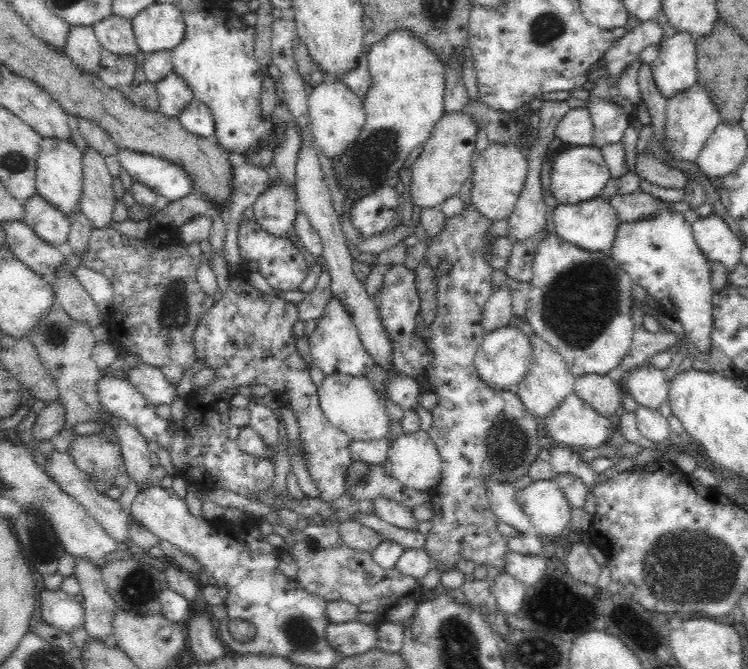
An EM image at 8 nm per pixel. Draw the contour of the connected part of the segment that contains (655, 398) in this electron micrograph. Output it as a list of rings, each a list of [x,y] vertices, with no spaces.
[[[645,364],[628,372],[621,385],[639,406],[659,411],[667,400],[667,380],[664,376],[663,370]]]

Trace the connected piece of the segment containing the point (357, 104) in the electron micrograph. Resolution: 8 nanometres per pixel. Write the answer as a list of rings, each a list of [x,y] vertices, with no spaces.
[[[325,80],[308,94],[308,108],[313,137],[317,150],[330,160],[338,160],[348,151],[356,140],[359,140],[360,130],[365,124],[363,101],[356,96],[342,80]]]

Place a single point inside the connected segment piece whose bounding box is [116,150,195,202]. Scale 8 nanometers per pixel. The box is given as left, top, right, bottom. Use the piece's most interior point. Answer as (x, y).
(170, 181)

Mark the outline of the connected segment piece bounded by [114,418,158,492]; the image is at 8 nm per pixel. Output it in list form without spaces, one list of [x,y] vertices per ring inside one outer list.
[[[118,418],[118,426],[114,426],[119,436],[121,457],[124,460],[126,474],[138,486],[139,492],[144,492],[158,484],[150,481],[153,466],[150,461],[147,439],[123,418]]]

